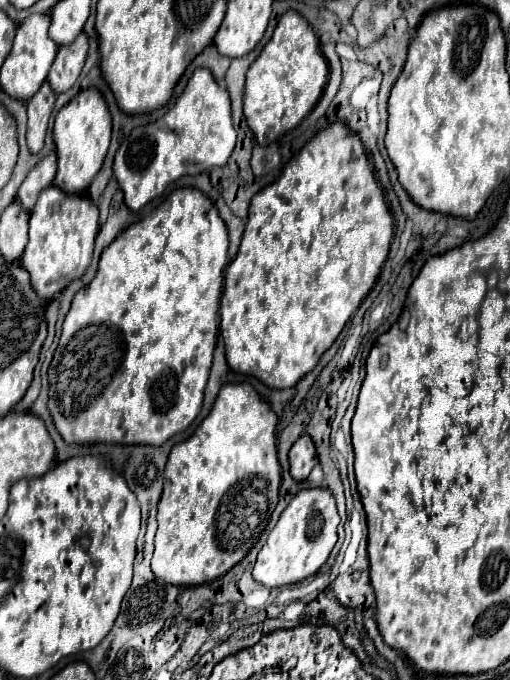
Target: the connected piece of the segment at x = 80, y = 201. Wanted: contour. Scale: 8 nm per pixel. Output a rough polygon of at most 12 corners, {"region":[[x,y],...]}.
{"region":[[41,191],[21,265],[51,301],[93,259],[99,209]]}

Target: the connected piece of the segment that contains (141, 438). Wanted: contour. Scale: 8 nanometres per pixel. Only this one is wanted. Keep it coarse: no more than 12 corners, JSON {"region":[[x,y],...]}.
{"region":[[181,187],[63,321],[65,443],[163,445],[201,411],[229,235]]}

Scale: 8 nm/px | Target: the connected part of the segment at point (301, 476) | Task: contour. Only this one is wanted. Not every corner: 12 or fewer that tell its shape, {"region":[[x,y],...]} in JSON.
{"region":[[301,435],[289,451],[291,477],[305,481],[317,465],[315,445]]}

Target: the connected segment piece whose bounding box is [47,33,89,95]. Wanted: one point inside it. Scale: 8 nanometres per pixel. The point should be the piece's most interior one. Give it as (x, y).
(66, 68)

